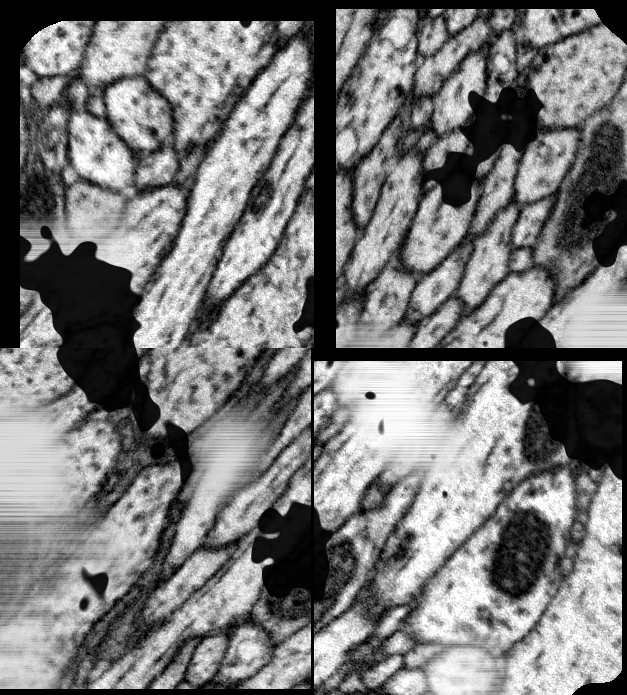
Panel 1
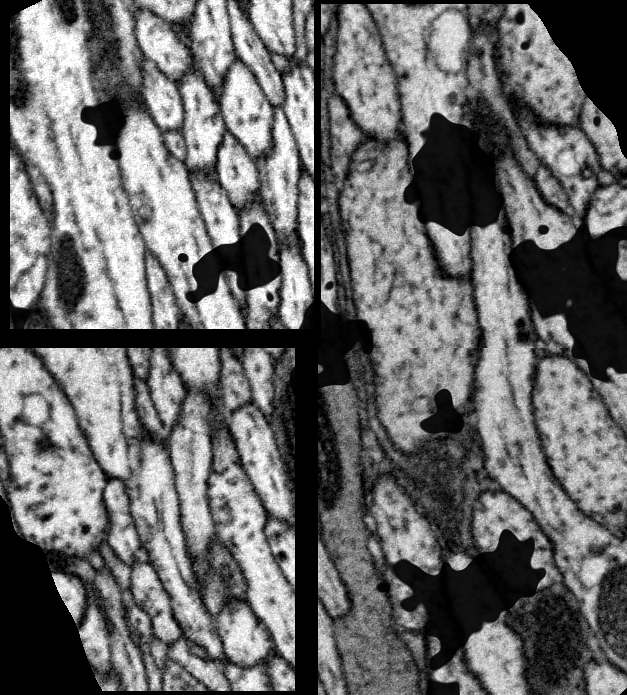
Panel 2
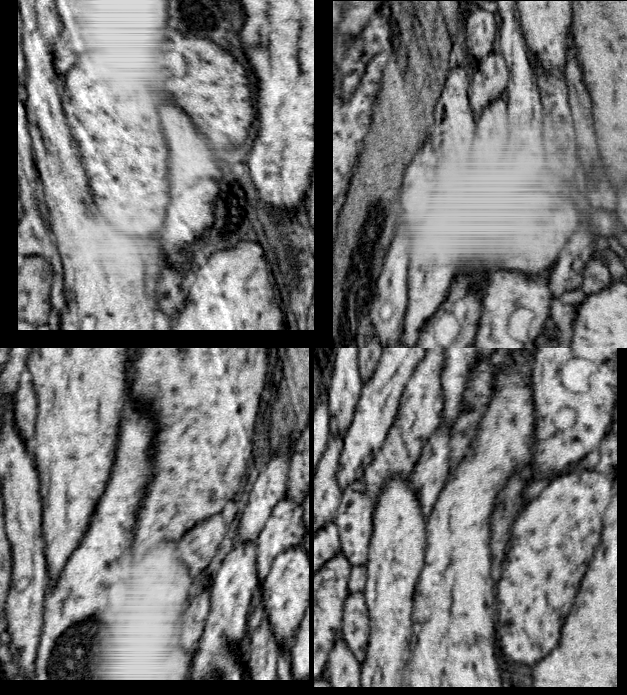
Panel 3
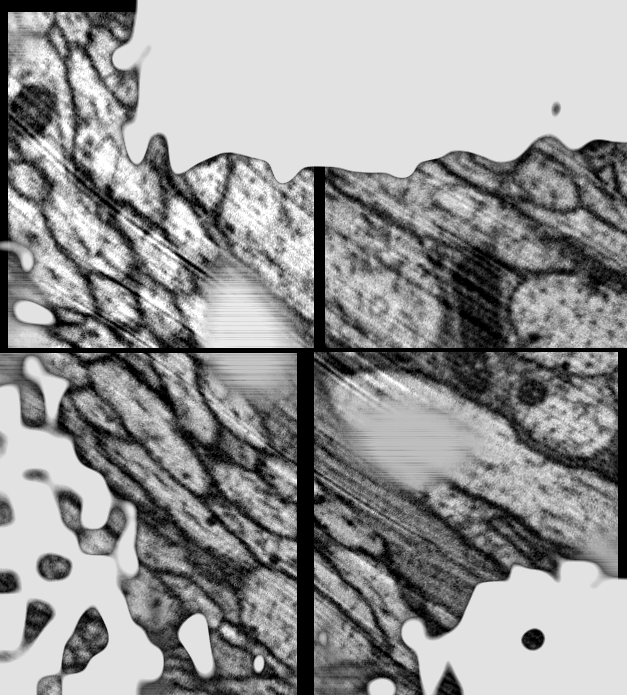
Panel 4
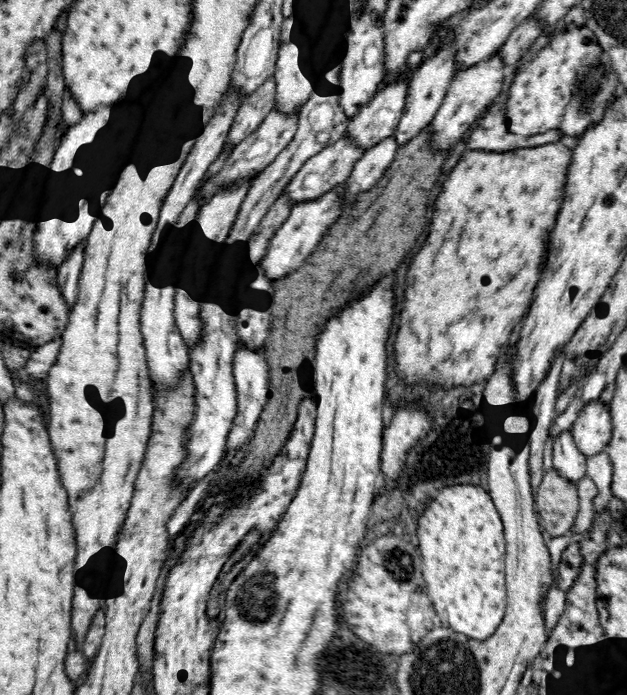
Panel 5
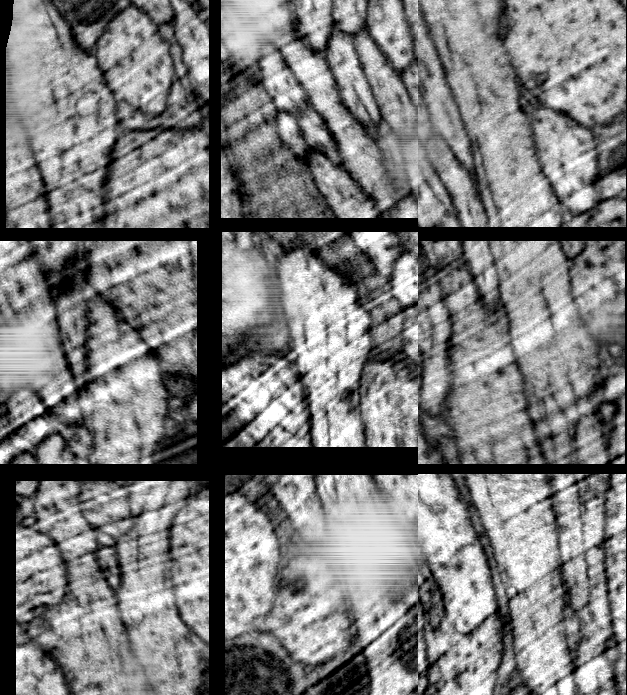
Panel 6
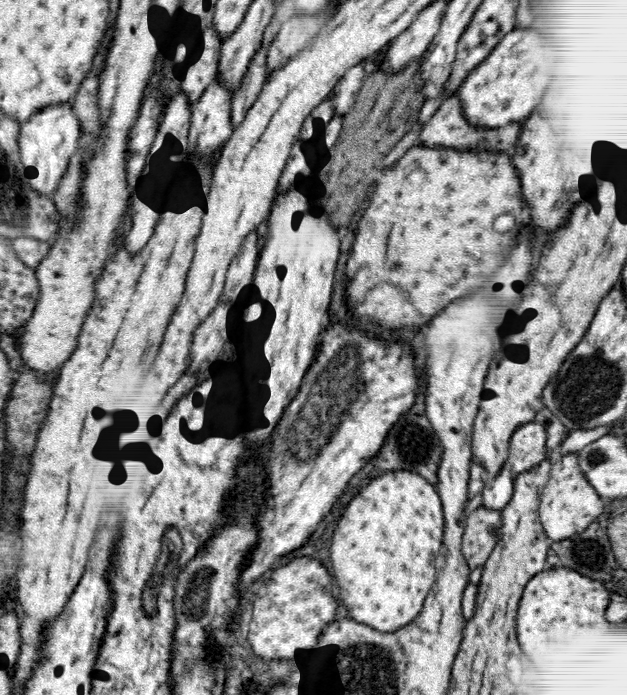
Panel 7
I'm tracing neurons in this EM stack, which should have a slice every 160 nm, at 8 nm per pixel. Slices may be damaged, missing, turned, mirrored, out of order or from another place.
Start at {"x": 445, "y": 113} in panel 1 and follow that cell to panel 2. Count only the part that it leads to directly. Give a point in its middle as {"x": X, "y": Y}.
{"x": 269, "y": 3}

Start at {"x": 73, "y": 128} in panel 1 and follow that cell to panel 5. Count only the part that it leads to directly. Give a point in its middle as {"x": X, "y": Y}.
{"x": 590, "y": 431}

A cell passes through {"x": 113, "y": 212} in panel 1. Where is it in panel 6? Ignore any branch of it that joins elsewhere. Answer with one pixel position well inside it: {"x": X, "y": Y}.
{"x": 105, "y": 504}

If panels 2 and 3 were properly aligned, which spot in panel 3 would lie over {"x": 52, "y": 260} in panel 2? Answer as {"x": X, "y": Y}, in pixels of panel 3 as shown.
{"x": 521, "y": 506}

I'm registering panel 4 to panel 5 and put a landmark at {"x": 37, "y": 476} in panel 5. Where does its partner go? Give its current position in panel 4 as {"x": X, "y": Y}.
{"x": 321, "y": 694}

